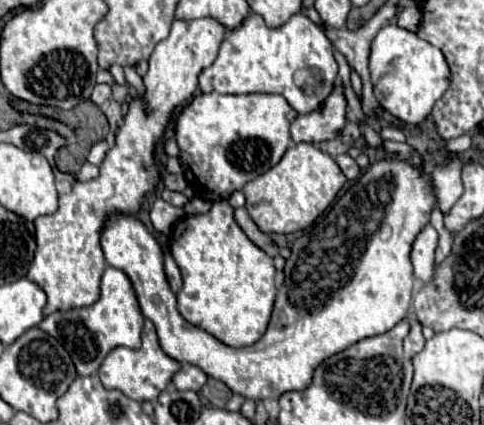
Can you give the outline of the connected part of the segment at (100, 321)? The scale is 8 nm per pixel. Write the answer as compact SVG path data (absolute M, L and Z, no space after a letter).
M107 266L101 278L101 298L95 304L85 308L71 308L65 312L53 312L43 318L39 328L65 346L79 376L89 376L99 370L101 362L113 348L125 346L131 350L139 350L143 322L145 318L139 310L129 278L121 270Z

